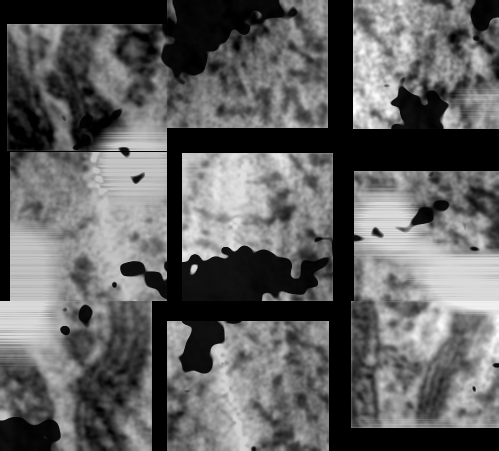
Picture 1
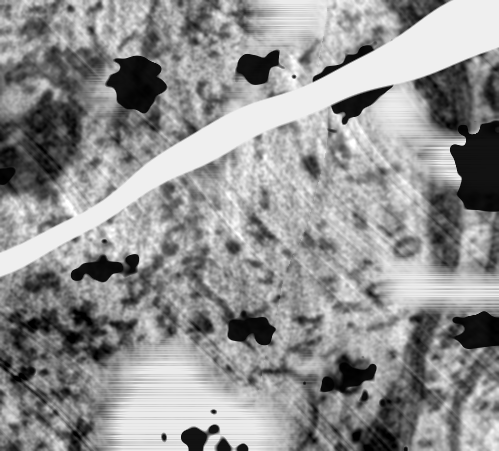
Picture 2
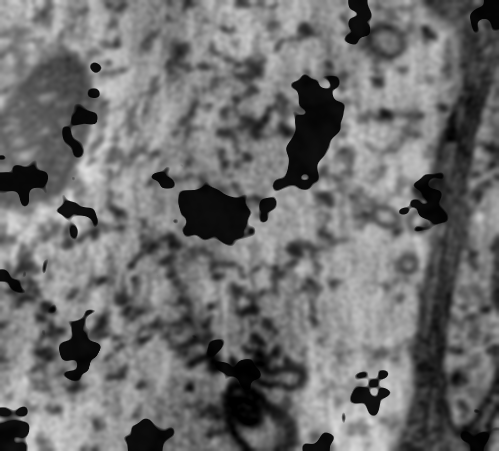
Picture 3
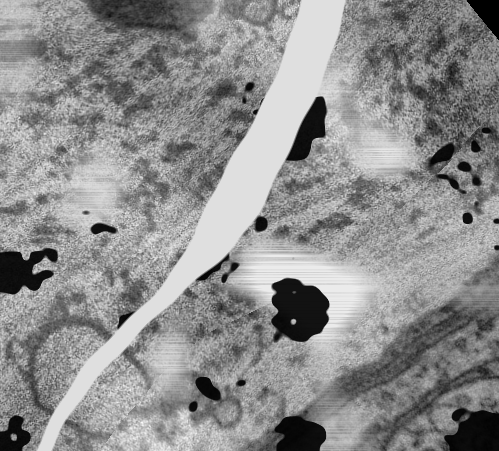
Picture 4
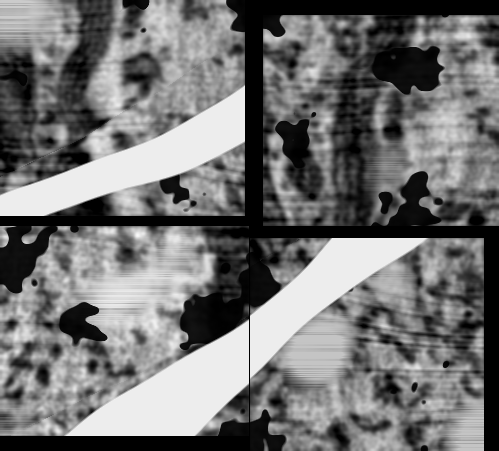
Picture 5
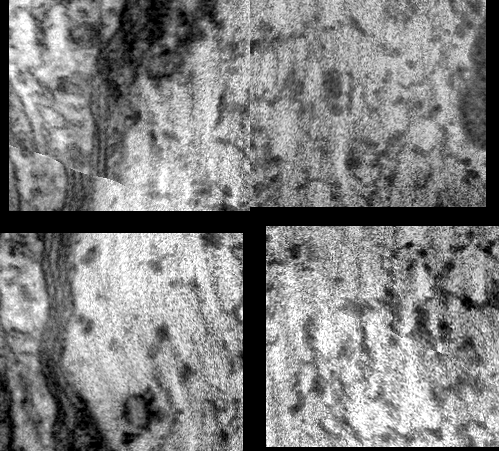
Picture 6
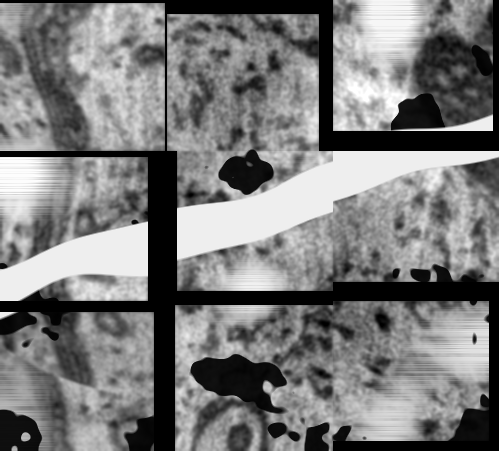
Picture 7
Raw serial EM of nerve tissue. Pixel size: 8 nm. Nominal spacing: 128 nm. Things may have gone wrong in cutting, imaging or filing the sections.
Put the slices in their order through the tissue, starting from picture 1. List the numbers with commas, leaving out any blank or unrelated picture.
1, 5, 6, 4, 2, 7, 3

